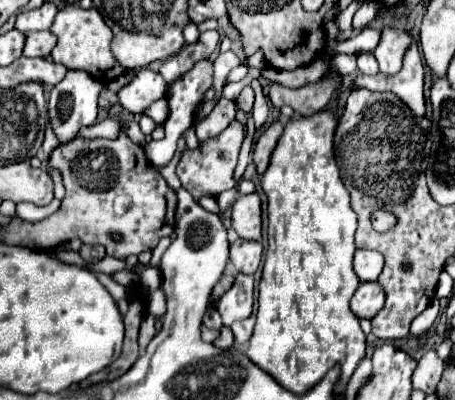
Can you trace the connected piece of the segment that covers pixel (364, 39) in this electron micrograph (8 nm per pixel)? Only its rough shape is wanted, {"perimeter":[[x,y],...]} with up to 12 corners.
{"perimeter":[[365,27],[347,41],[327,41],[327,51],[351,55],[375,51],[381,33]]}

